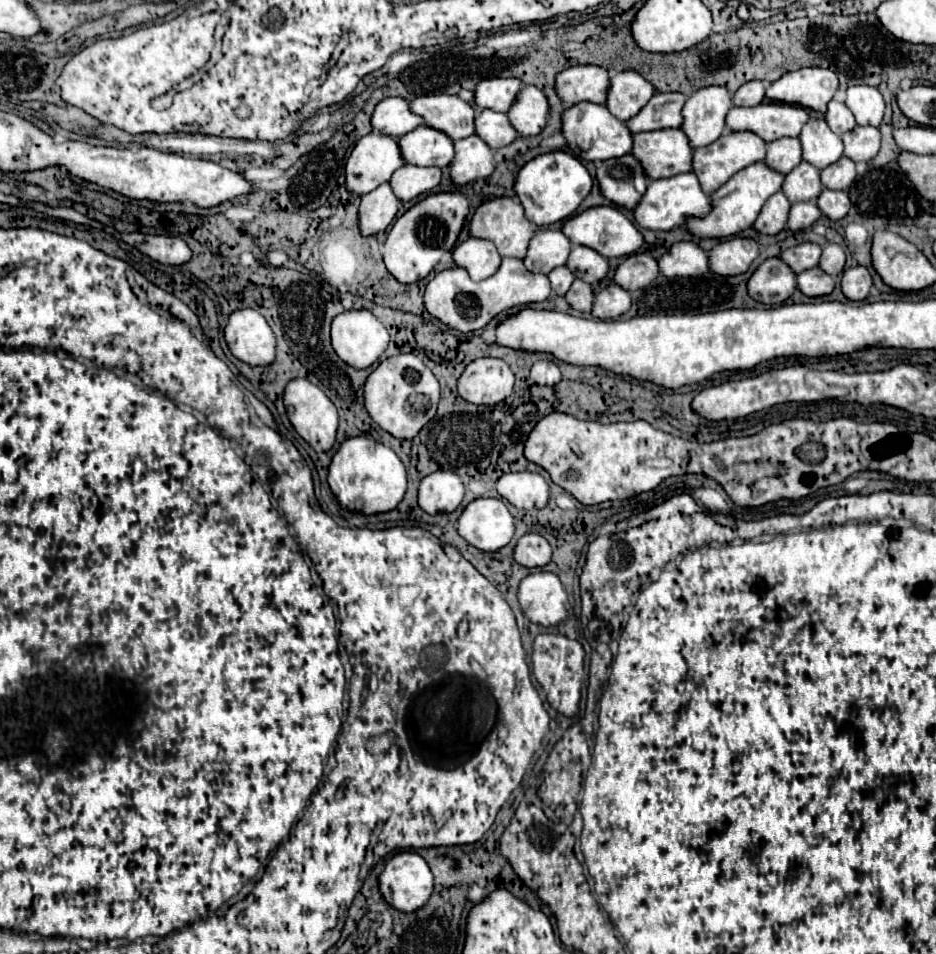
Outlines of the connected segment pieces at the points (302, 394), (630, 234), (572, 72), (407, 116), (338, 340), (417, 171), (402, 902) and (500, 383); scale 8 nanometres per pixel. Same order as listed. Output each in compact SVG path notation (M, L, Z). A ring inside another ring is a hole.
M295 378L287 384L285 388L285 396L283 396L285 408L287 408L287 416L293 424L293 428L297 430L297 434L309 442L317 452L327 452L333 448L335 438L337 438L337 426L339 426L339 414L335 404L325 396L325 392L311 384L305 378Z
M597 206L597 208L585 210L581 214L575 214L561 226L561 232L571 240L571 244L581 244L581 246L593 248L595 252L599 252L605 258L619 258L619 256L635 254L643 244L643 236L633 226L633 222L629 218L625 218L613 206Z
M573 66L555 76L555 92L565 106L579 102L605 104L607 80L607 70L601 66Z
M403 98L381 100L375 106L375 112L371 116L373 130L381 132L385 136L393 136L393 138L403 136L421 124L423 124L423 120L419 120L419 116L415 116L409 110L409 102Z
M349 310L331 324L337 356L353 368L369 368L389 346L387 328L369 310Z
M405 164L403 168L395 170L389 184L395 192L395 196L401 202L409 202L431 188L435 188L441 182L441 170L439 168L421 168L421 166L411 166Z
M399 852L387 862L379 876L379 888L387 904L401 912L413 912L429 900L433 874L419 854Z
M479 358L471 362L459 378L459 396L473 404L493 406L513 390L515 376L501 358Z

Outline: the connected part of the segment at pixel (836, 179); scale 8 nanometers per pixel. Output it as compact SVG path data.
M841 156L837 162L821 170L821 184L831 190L847 190L855 180L855 174L855 162Z

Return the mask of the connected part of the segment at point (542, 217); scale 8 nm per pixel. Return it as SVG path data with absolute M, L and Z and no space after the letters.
M557 150L529 160L519 170L513 190L525 208L527 220L531 220L537 226L549 226L569 218L577 210L581 200L591 192L591 186L593 186L593 180L587 168L573 154Z

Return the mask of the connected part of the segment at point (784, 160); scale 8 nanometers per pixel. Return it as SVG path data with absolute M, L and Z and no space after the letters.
M779 138L767 144L765 164L775 172L787 174L801 162L801 144L797 138Z

